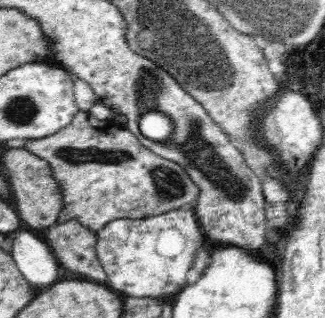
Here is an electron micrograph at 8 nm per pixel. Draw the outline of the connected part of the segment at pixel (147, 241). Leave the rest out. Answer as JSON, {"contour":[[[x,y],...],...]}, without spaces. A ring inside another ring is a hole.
{"contour":[[[192,208],[138,220],[120,218],[98,230],[96,238],[96,254],[106,272],[106,284],[122,296],[154,300],[176,296],[186,286],[186,272],[194,262],[194,254],[198,254],[200,246],[210,244]]]}

